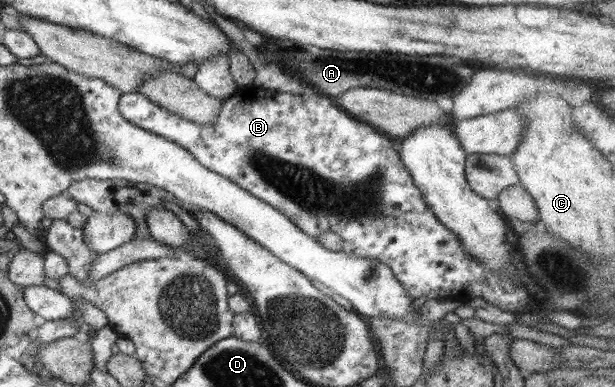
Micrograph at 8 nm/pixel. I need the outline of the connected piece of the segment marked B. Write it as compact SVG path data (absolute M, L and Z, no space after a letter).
M254 84L245 87L238 87L236 92L230 98L222 99L223 104L221 112L215 119L215 123L210 125L197 125L192 123L159 105L150 101L140 93L122 94L118 102L118 109L120 115L127 119L130 123L137 125L142 129L148 130L150 133L165 137L168 141L172 141L175 145L180 145L184 150L203 165L206 169L216 172L218 175L225 177L239 185L242 189L251 193L254 197L260 198L262 201L268 203L273 208L281 211L288 219L291 219L304 233L310 237L317 238L325 231L333 231L337 233L343 241L343 252L353 254L358 257L364 257L379 261L386 264L394 274L394 277L404 286L404 290L408 292L412 300L422 302L430 299L448 298L459 299L461 302L467 302L475 297L484 299L490 306L496 306L502 311L510 311L514 314L528 311L530 305L530 295L528 290L515 285L506 276L498 272L485 268L473 255L470 255L462 245L461 239L452 231L450 231L438 218L435 213L428 207L425 199L422 197L421 191L413 182L413 177L409 174L404 163L400 160L400 153L398 151L397 140L387 136L383 132L376 130L370 124L360 122L351 115L348 115L344 110L340 109L332 99L326 98L314 92L310 96L294 95L290 93L276 92L275 90L258 89Z

